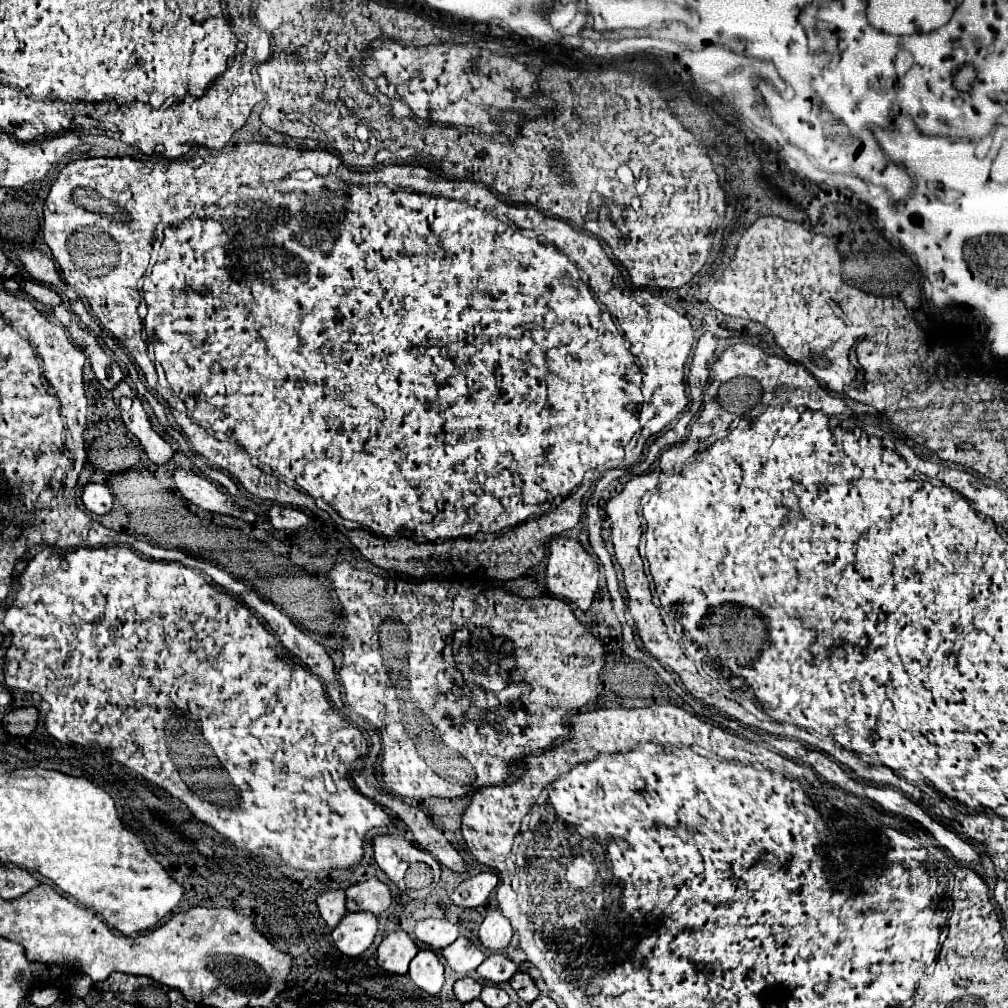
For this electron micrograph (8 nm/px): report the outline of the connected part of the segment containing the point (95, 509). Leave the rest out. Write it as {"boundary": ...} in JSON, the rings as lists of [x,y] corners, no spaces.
{"boundary":[[[88,483],[84,485],[84,493],[82,493],[82,501],[86,505],[86,509],[94,515],[104,515],[112,509],[114,505],[114,495],[112,489],[108,485],[100,485],[100,483]]]}

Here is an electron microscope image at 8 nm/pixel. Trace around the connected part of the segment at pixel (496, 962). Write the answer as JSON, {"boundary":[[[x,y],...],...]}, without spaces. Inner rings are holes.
{"boundary":[[[492,953],[488,955],[482,965],[476,969],[478,977],[484,979],[486,983],[492,985],[502,985],[508,983],[508,979],[518,971],[518,967],[514,965],[514,961],[510,961],[506,955],[502,953]]]}

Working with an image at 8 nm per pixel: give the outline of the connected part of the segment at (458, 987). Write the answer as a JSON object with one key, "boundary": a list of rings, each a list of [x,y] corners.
{"boundary":[[[462,977],[454,983],[454,993],[460,1003],[476,999],[480,995],[480,991],[482,991],[482,983],[476,981],[474,977]]]}

